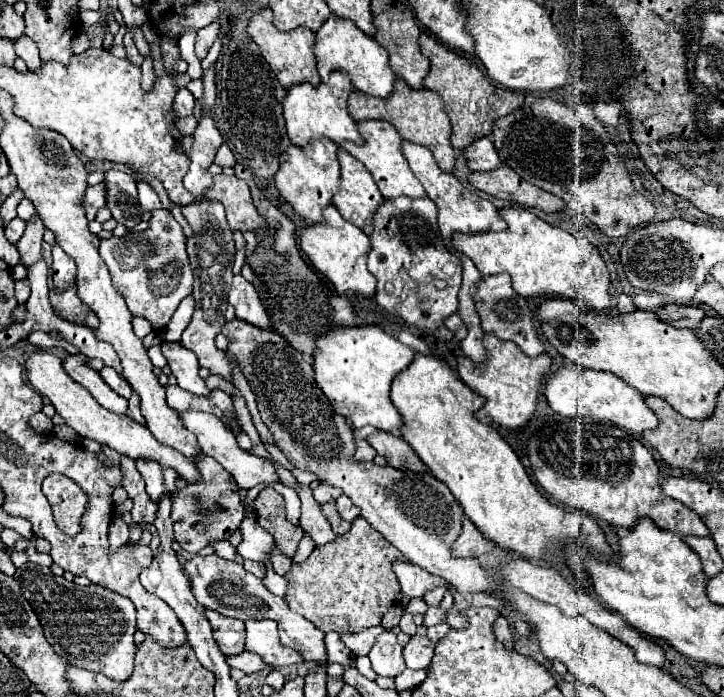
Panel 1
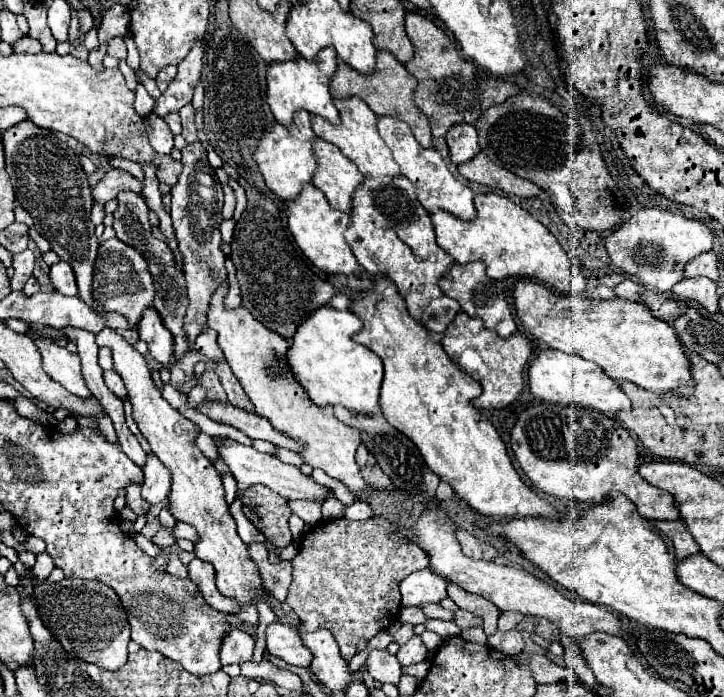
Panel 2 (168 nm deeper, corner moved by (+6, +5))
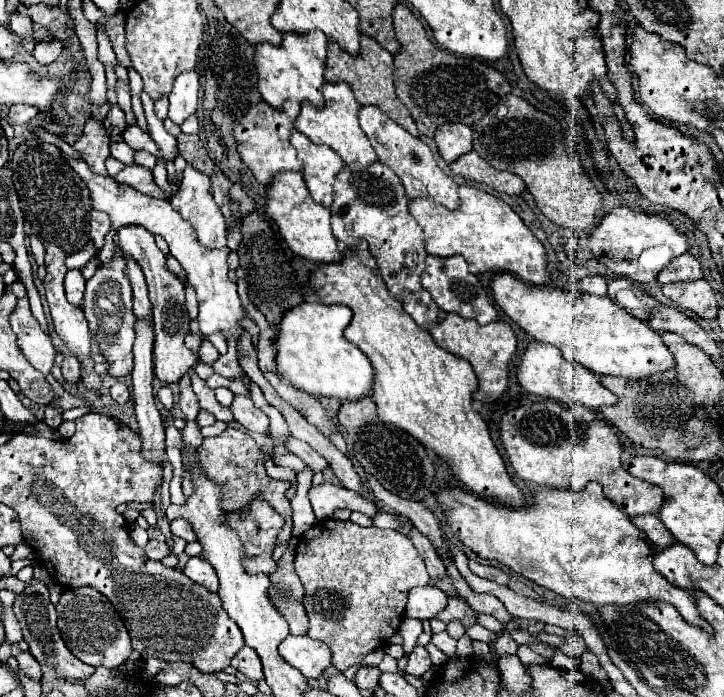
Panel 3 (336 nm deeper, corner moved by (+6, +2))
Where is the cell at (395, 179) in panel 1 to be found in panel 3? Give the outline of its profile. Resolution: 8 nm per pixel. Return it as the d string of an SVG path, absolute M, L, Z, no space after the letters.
M325 82L323 84L323 96L325 104L323 108L317 108L309 102L301 102L301 112L295 120L295 128L305 134L313 144L325 144L333 152L337 152L345 164L351 162L361 162L361 164L371 164L377 160L377 154L373 152L373 146L369 144L365 132L361 132L361 126L357 124L357 112L359 104L349 88L349 84L343 82Z

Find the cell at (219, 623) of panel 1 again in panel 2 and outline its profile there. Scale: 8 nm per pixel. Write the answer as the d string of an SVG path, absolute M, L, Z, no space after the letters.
M231 627L229 633L221 641L219 657L221 657L223 665L241 663L241 661L247 661L247 659L253 657L253 649L255 649L253 637L245 631L241 631L241 629Z

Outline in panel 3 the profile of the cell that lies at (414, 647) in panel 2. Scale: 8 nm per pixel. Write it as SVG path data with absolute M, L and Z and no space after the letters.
M415 646L413 652L409 654L409 662L407 662L405 672L407 672L407 674L413 674L413 676L417 676L417 678L421 678L431 666L433 666L433 664L431 664L431 658L429 658L427 650L425 650L423 646Z

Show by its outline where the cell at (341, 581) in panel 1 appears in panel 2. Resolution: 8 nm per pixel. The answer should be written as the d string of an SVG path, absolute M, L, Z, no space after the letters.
M371 517L365 521L333 519L317 523L303 535L299 553L291 561L291 565L293 565L293 581L285 601L305 623L305 629L317 629L317 627L329 629L335 641L339 643L341 657L349 661L355 655L355 645L359 639L371 639L399 617L401 609L399 581L413 571L425 569L429 565L429 557L417 545L409 545L407 541L393 541L393 537L389 537L389 525L385 525L385 521L381 521L379 517Z

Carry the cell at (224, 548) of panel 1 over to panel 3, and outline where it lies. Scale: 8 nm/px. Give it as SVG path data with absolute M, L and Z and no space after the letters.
M179 518L179 520L173 520L173 522L171 522L171 534L173 534L173 536L183 538L185 542L193 542L193 540L197 540L197 536L195 536L195 532L193 532L191 524L189 524L187 520L183 520L183 518Z

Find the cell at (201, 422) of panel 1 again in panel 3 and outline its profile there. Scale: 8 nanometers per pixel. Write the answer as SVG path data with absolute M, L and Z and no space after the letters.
M331 484L311 486L309 498L311 498L311 504L313 504L317 520L333 518L333 512L337 508L357 510L357 512L369 516L369 518L377 516L381 512L375 502L367 500L359 492L353 492L353 490L347 490L347 488L341 488L341 486L331 486Z

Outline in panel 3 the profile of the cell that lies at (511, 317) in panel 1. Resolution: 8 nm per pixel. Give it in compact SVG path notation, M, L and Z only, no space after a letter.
M427 256L425 272L421 274L421 286L429 290L435 304L445 312L455 312L463 318L473 318L479 324L489 324L497 320L497 312L489 300L487 290L481 286L479 278L467 270L467 264L461 256L449 256L449 258Z

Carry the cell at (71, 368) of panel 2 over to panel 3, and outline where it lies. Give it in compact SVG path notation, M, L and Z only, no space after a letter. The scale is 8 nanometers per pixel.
M27 298L17 300L17 306L11 312L11 330L15 332L19 348L31 366L49 374L55 360L55 348L51 344L51 336L41 330L37 318L31 314Z

